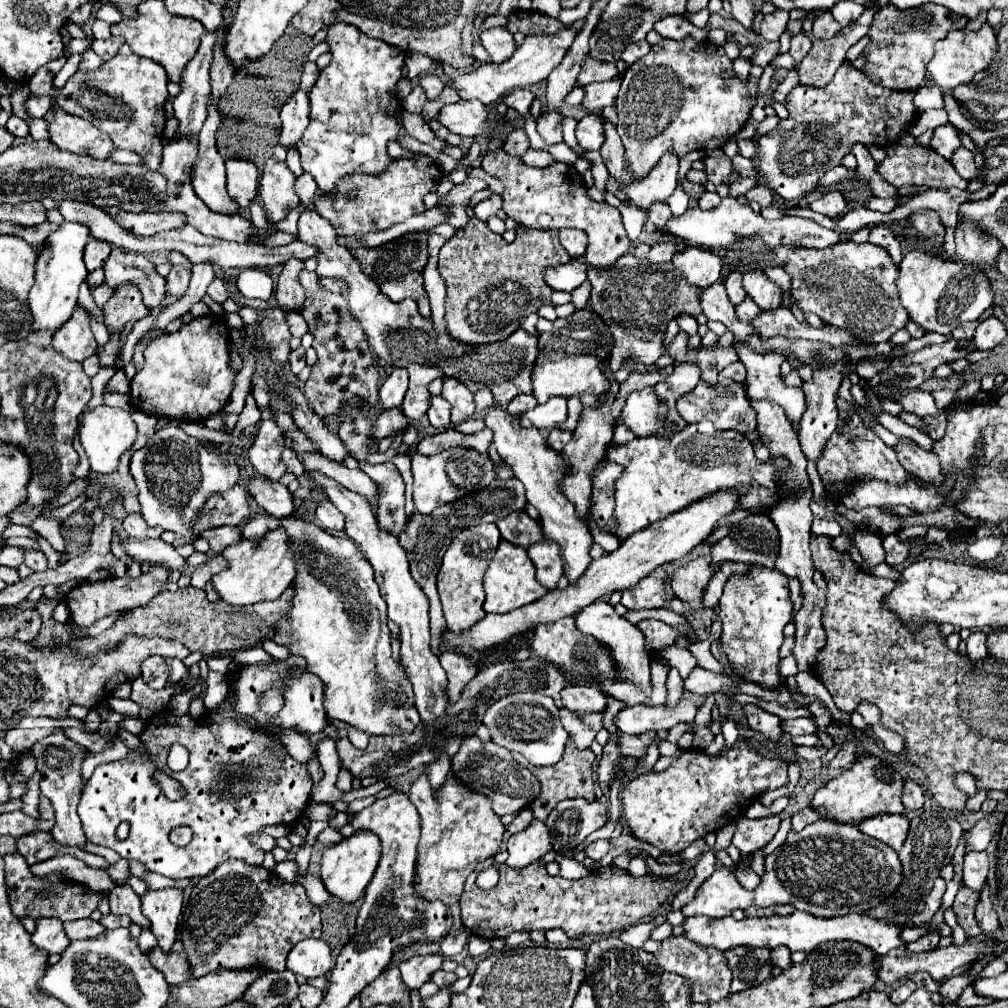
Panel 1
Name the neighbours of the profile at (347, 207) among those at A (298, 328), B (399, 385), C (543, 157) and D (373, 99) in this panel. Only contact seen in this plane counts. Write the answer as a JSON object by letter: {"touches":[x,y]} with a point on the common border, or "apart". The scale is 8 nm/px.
{"A":"apart","B":"apart","C":"apart","D":{"touches":[357,173]}}

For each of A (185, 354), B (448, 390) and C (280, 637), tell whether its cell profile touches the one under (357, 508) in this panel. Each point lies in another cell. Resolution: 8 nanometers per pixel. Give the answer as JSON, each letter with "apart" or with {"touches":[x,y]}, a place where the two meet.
{"A":"apart","B":"apart","C":{"touches":[372,574]}}

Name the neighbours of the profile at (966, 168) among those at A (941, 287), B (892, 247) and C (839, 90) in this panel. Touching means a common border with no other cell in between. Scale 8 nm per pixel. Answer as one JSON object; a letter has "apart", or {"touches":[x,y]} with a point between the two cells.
{"A":"apart","B":"apart","C":"apart"}

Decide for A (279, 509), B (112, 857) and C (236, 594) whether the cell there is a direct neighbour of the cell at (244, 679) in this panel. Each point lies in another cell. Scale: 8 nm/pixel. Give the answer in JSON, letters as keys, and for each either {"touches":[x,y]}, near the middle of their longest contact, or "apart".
{"A":"apart","B":{"touches":[104,846]},"C":"apart"}

